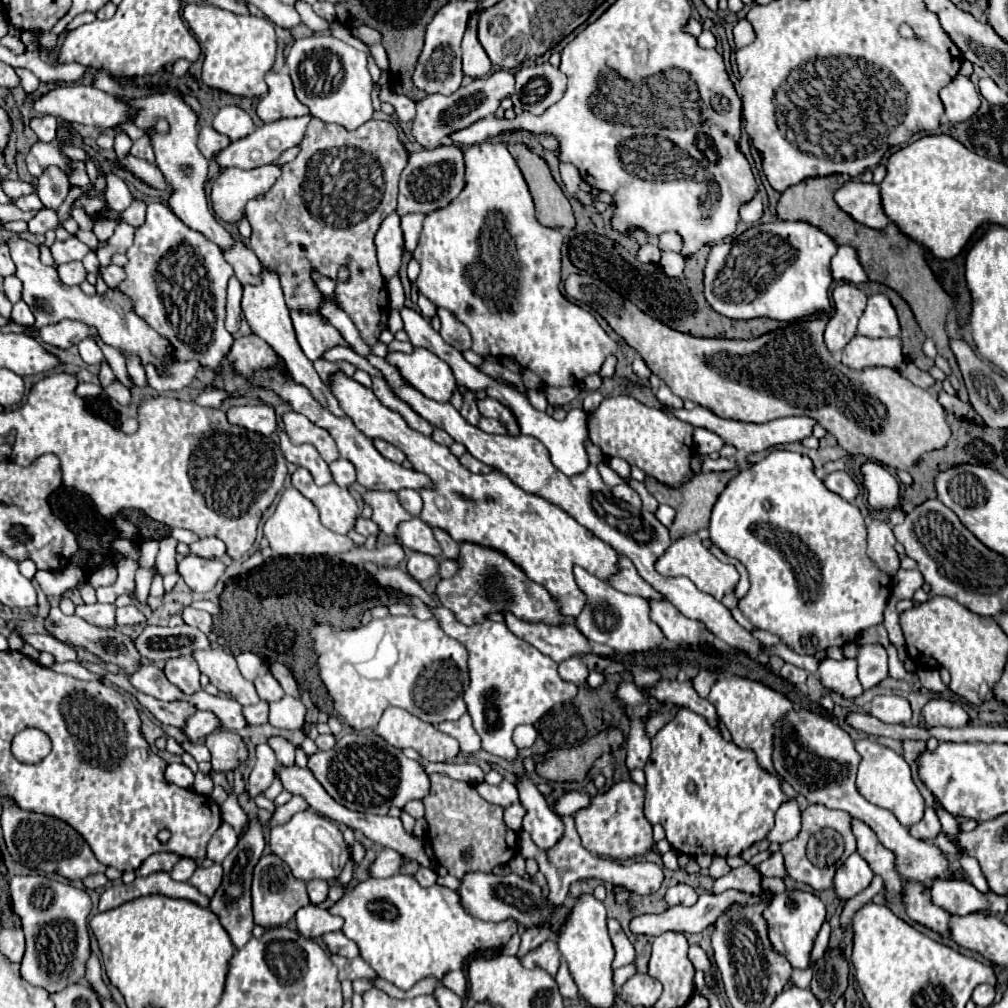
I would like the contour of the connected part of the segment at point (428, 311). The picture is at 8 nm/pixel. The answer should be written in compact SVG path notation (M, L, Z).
M420 294L418 297L417 306L420 310L421 315L426 319L429 319L436 315L436 306L429 300L426 300L425 296L422 294Z

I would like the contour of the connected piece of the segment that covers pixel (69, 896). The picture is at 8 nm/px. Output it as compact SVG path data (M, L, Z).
M15 876L9 882L9 892L13 910L21 918L27 940L21 976L49 994L61 992L63 988L83 980L89 958L87 916L93 908L89 894L71 884L49 880L47 876Z

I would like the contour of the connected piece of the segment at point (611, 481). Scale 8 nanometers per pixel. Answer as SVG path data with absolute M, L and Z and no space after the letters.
M603 462L599 464L600 464L598 465L599 474L603 481L605 482L605 484L607 484L607 486L612 488L613 486L622 484L624 482L624 480L617 473L613 472L613 470L611 470Z

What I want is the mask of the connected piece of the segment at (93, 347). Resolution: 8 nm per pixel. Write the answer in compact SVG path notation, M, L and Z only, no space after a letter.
M89 338L79 344L79 354L81 354L83 362L87 362L87 364L101 364L101 362L105 362L105 356L103 356L101 348Z

